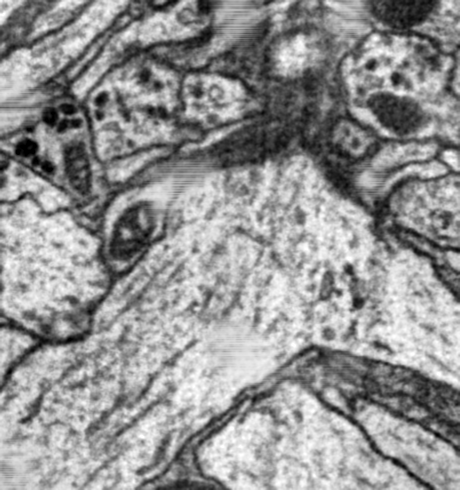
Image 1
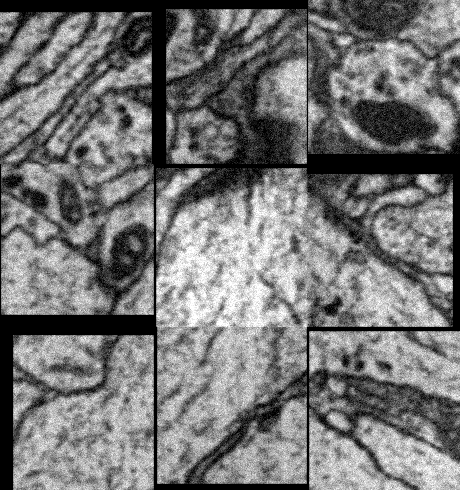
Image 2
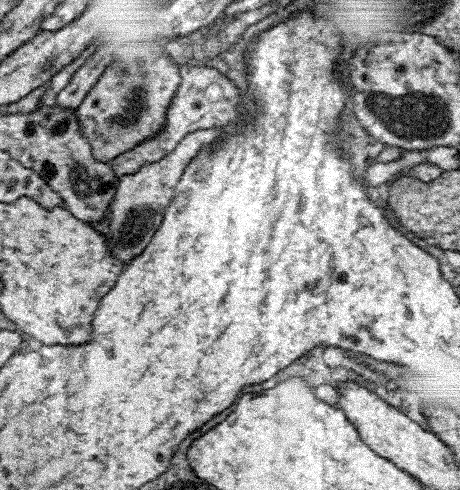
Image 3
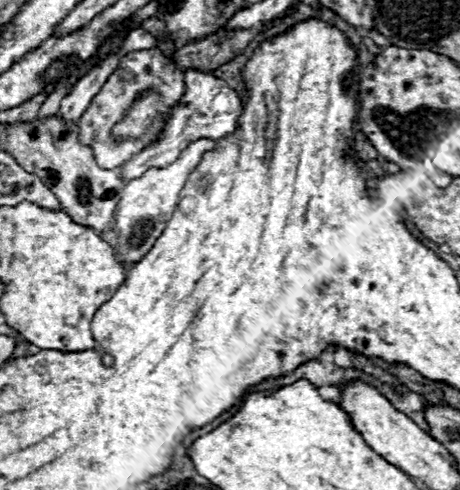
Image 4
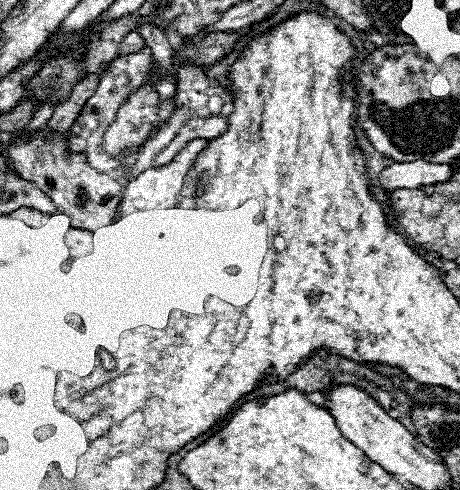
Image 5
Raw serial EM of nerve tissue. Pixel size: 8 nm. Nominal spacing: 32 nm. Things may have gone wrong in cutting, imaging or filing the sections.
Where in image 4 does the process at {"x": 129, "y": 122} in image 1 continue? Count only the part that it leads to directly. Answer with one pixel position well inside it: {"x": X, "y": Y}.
{"x": 149, "y": 69}

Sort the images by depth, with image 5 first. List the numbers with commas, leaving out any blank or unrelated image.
5, 4, 3, 2, 1

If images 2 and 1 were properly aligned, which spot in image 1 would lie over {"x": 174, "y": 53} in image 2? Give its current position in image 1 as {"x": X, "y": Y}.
{"x": 184, "y": 11}

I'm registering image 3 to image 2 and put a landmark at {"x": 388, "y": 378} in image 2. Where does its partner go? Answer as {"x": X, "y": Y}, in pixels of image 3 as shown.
{"x": 384, "y": 357}

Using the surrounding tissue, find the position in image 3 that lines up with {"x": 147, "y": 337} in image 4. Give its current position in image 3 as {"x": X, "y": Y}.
{"x": 148, "y": 329}

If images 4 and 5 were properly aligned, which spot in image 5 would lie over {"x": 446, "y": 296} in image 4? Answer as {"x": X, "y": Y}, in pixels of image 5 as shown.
{"x": 436, "y": 301}

